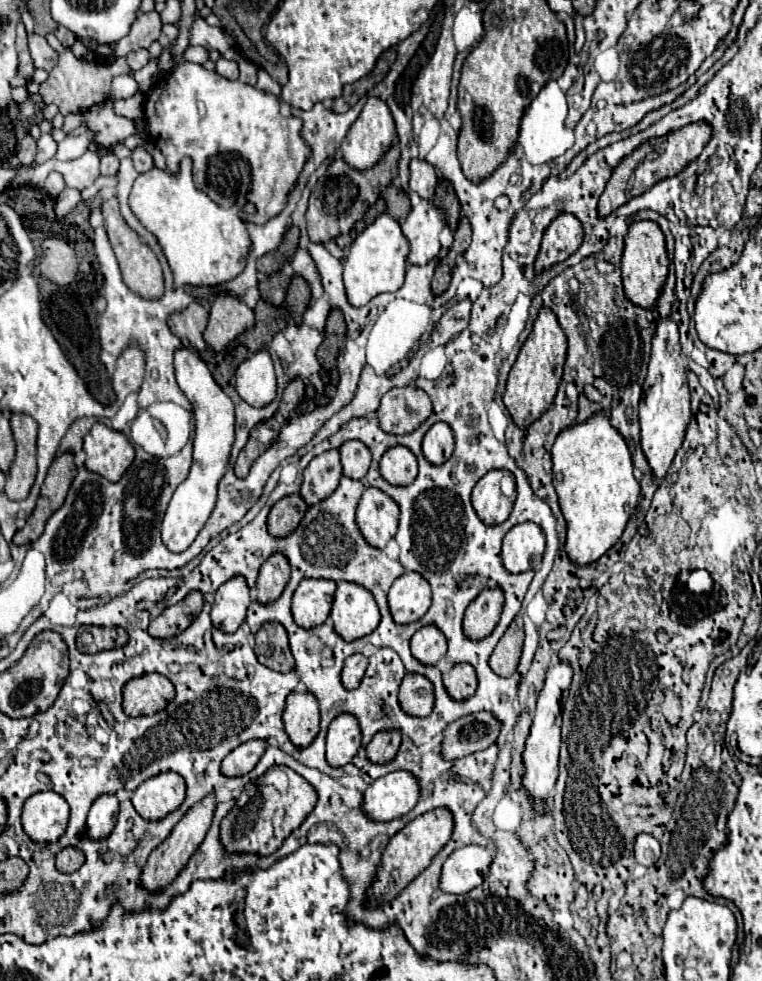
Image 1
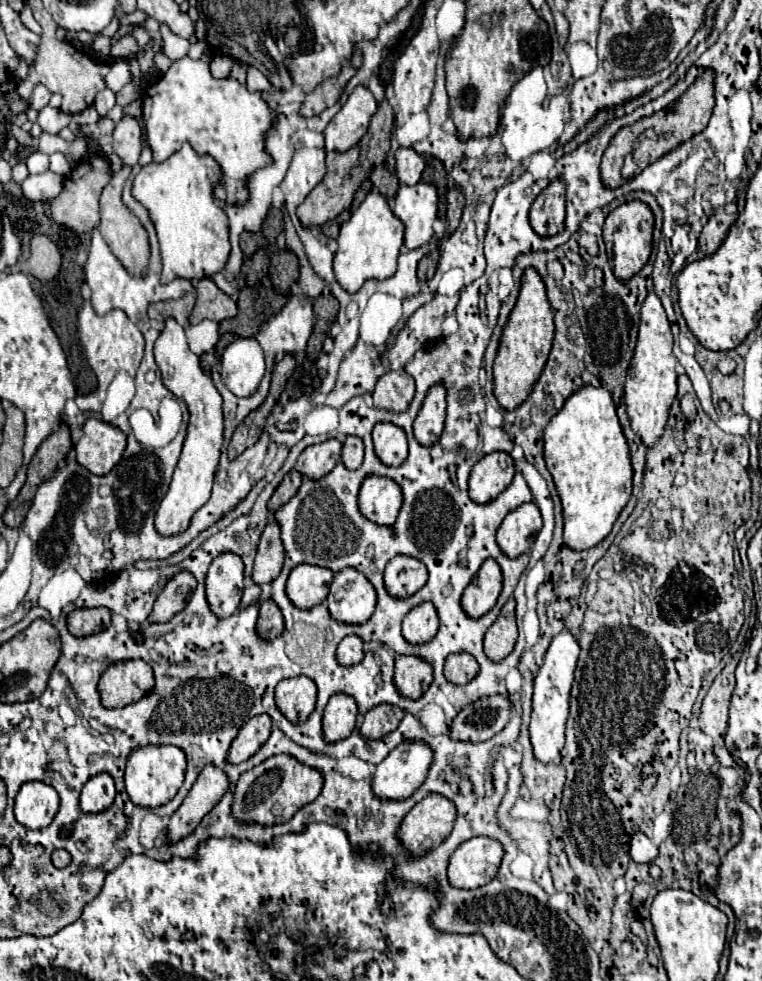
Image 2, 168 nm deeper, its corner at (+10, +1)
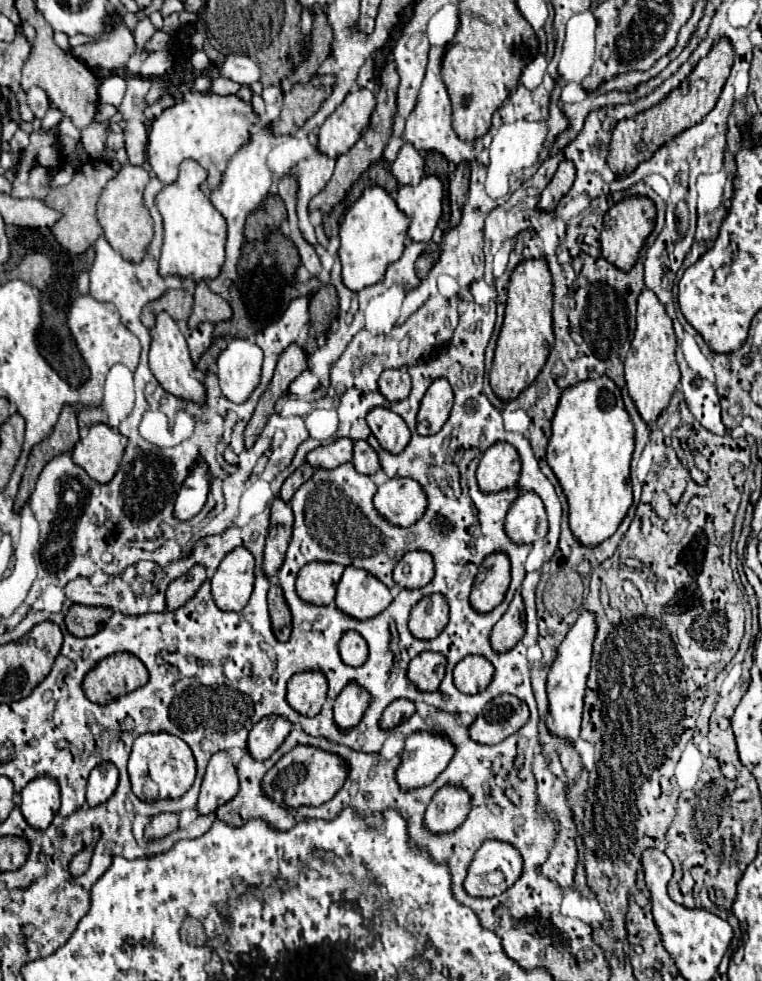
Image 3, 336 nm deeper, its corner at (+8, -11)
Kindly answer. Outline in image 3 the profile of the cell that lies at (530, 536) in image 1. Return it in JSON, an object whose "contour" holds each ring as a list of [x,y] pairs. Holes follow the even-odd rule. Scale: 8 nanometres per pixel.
{"contour":[[[532,491],[520,495],[506,515],[504,529],[516,545],[532,545],[538,535],[546,535],[548,519],[540,497]]]}

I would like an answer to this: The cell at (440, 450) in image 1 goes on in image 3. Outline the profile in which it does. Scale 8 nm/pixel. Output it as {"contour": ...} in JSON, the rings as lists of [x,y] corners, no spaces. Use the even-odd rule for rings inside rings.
{"contour":[[[436,379],[426,391],[418,411],[418,433],[434,435],[448,421],[452,409],[452,389],[446,379]]]}

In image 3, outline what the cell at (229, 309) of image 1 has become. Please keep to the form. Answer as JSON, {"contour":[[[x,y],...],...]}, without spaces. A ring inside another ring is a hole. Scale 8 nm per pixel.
{"contour":[[[204,281],[198,283],[196,293],[194,293],[194,309],[188,319],[188,327],[194,329],[196,325],[200,325],[204,321],[216,325],[216,323],[228,321],[228,319],[232,319],[232,309],[230,309],[228,301],[224,301],[216,293],[212,293]]]}

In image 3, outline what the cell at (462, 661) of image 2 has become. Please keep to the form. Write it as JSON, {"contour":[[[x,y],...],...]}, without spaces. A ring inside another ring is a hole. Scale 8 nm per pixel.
{"contour":[[[470,655],[470,657],[464,657],[454,667],[454,685],[458,691],[466,695],[474,695],[484,691],[490,685],[492,673],[494,673],[494,667],[490,665],[490,661],[478,655]]]}

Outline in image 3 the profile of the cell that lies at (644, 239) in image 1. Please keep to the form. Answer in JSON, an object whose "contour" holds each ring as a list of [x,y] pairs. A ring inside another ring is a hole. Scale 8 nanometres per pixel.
{"contour":[[[628,197],[622,203],[616,203],[608,213],[604,215],[604,229],[602,229],[602,255],[606,261],[616,265],[620,271],[630,271],[638,255],[648,239],[648,235],[654,229],[654,219],[656,219],[656,207],[648,197]]]}

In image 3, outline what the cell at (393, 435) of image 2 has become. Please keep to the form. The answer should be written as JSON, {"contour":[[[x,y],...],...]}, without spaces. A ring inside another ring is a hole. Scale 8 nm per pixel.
{"contour":[[[372,409],[366,417],[368,427],[372,429],[374,437],[378,439],[380,447],[386,449],[392,455],[398,455],[406,449],[406,445],[410,443],[410,431],[406,427],[406,423],[402,421],[402,417],[398,417],[396,413],[390,413],[388,409]]]}

